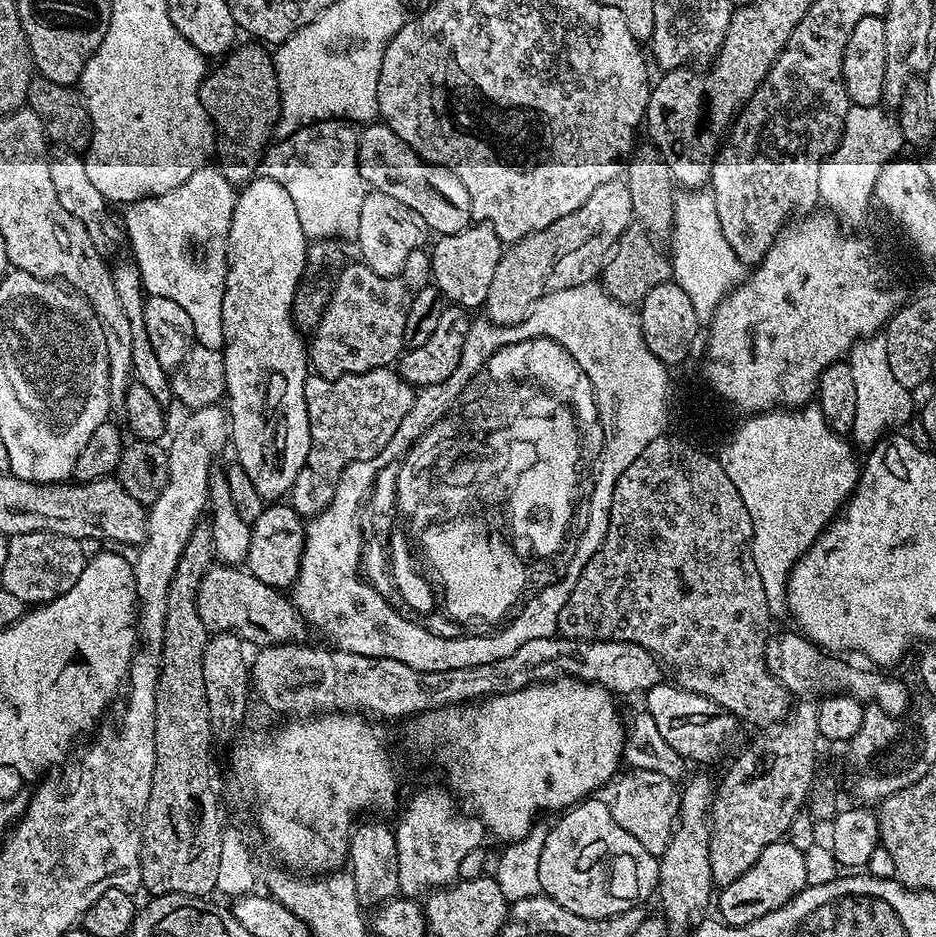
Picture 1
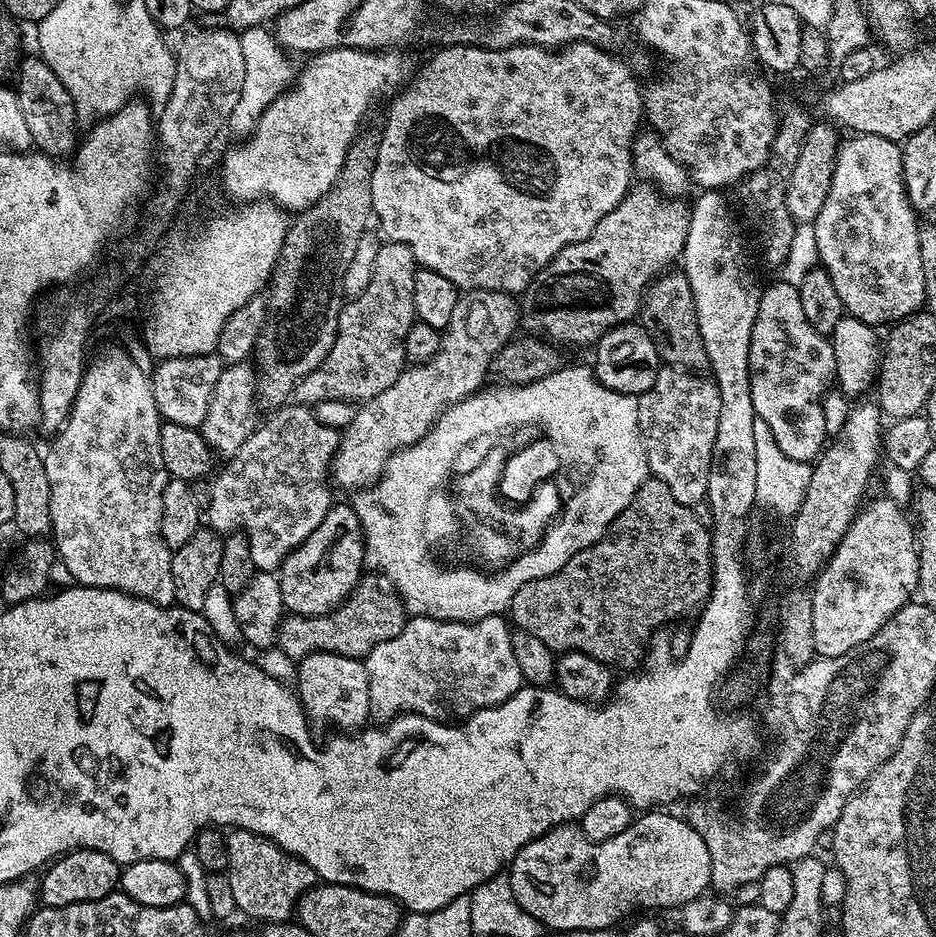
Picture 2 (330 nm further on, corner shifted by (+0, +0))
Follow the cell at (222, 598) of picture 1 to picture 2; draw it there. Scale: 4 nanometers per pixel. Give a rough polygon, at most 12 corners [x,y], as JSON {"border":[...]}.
{"border":[[368,574],[321,616],[285,615],[278,648],[364,660],[409,619]]}

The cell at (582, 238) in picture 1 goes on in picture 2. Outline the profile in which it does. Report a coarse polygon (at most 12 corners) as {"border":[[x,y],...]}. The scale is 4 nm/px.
{"border":[[465,291],[438,354],[363,401],[332,460],[371,488],[395,452],[480,391],[521,316]]}

